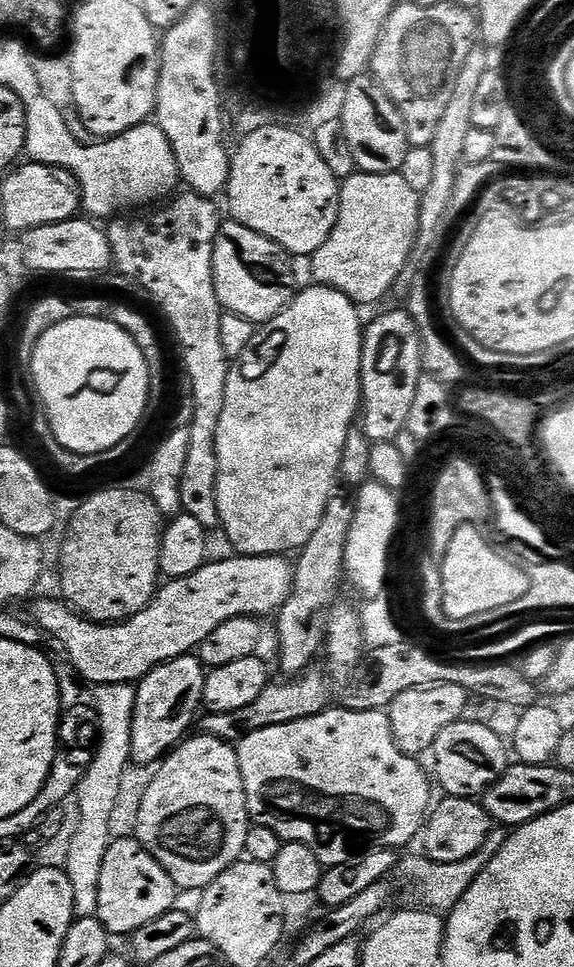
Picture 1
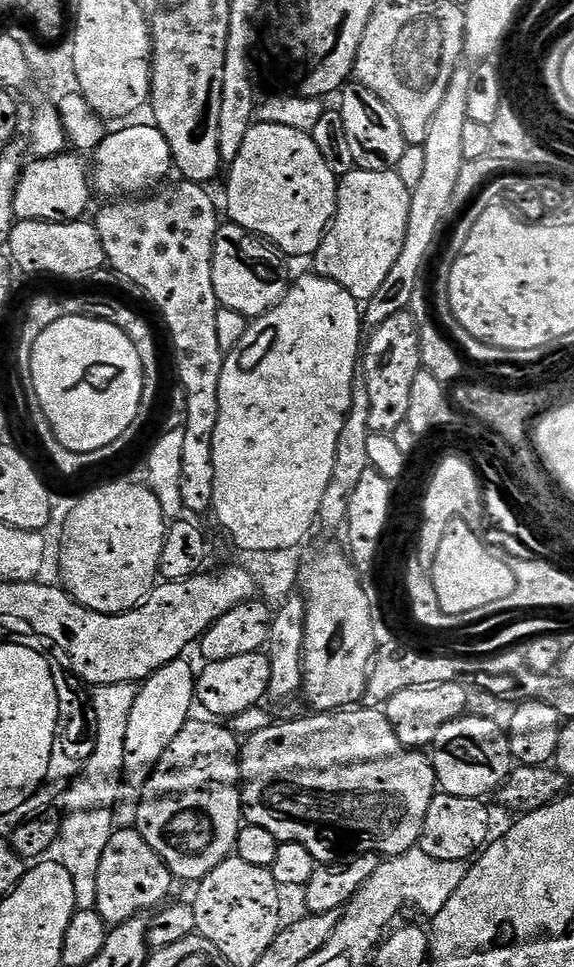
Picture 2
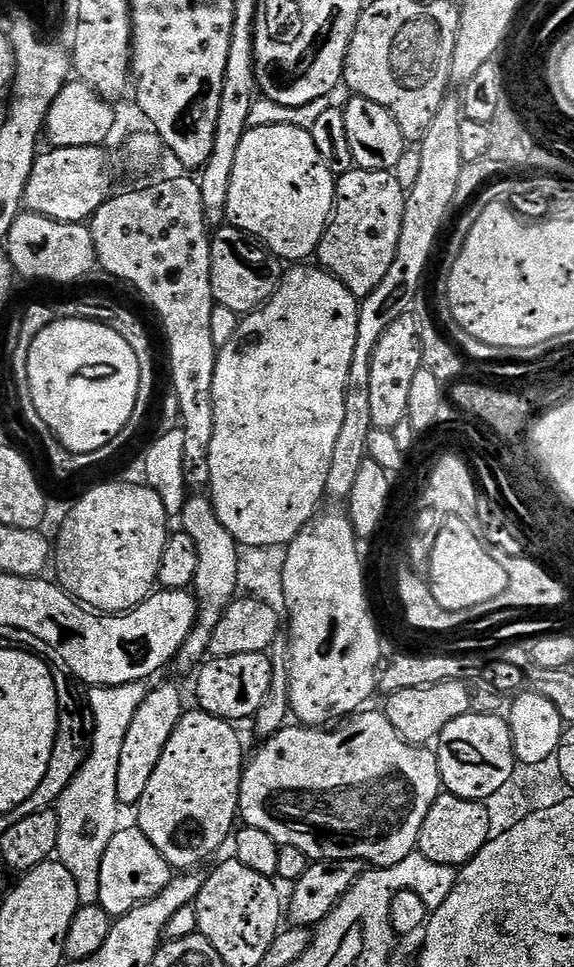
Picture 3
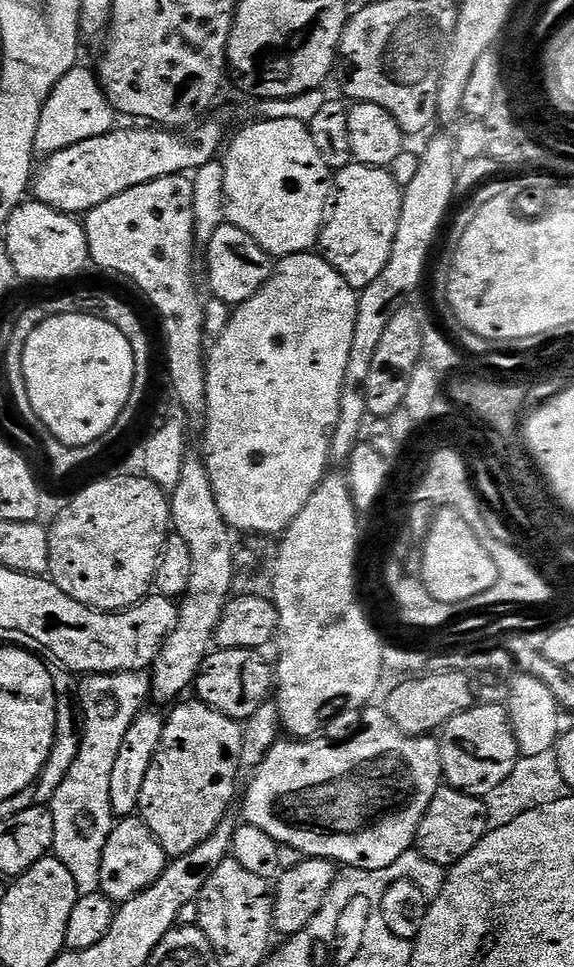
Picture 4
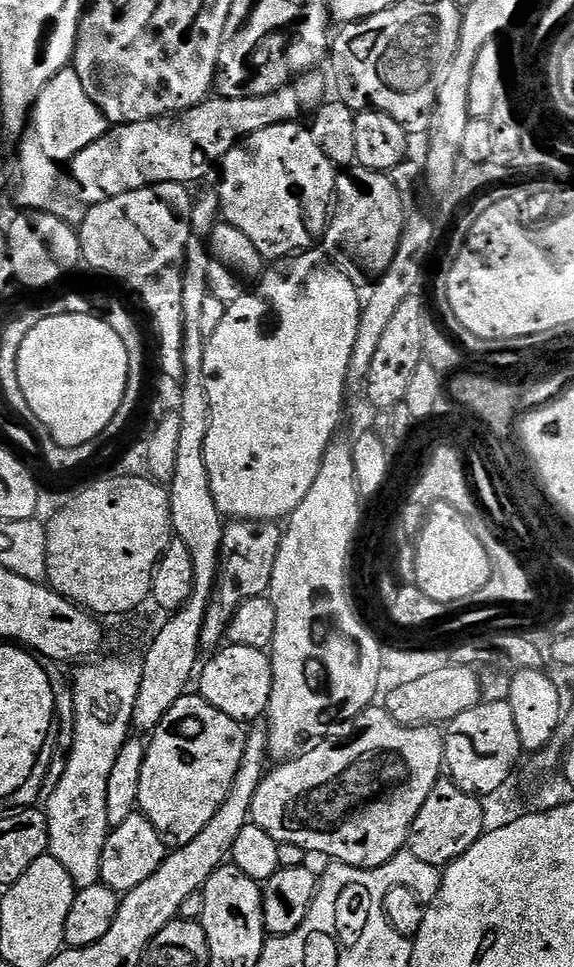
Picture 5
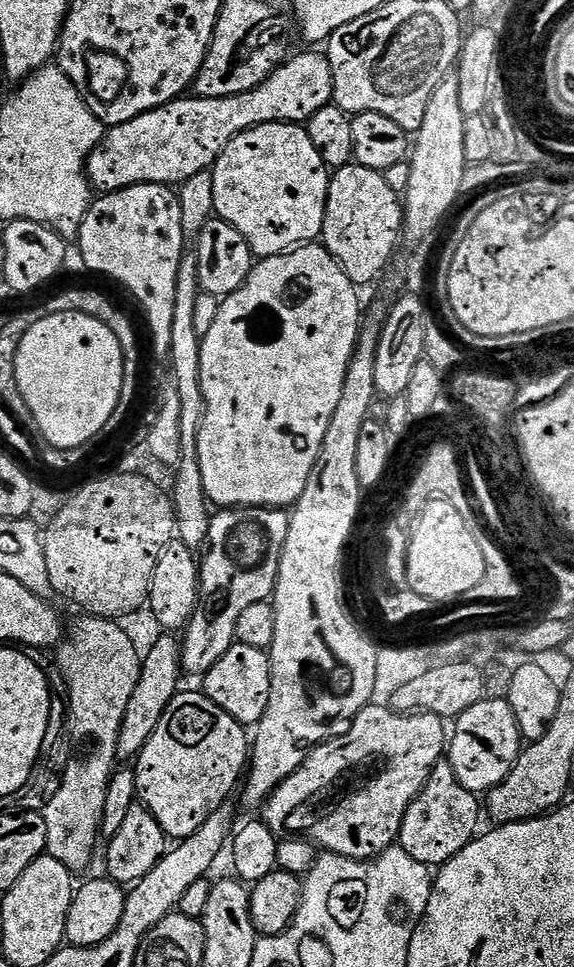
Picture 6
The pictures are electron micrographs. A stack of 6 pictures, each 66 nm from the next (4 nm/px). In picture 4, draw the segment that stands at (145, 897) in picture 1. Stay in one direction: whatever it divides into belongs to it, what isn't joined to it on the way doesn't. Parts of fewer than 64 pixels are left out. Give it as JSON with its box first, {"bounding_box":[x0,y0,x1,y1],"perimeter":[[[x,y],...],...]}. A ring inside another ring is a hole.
{"bounding_box":[100,815,170,902],"perimeter":[[[139,815],[121,819],[113,827],[110,838],[106,838],[106,846],[102,850],[100,891],[113,902],[134,898],[159,878],[168,863],[170,857],[164,853],[164,847],[156,841],[154,834],[144,825]]]}

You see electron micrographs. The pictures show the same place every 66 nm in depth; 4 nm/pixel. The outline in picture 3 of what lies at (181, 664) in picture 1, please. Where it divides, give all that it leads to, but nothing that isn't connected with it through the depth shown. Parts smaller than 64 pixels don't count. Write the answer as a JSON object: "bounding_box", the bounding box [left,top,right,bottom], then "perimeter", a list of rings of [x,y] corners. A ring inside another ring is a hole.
{"bounding_box":[118,684,185,805],"perimeter":[[[172,684],[153,687],[142,706],[138,706],[138,714],[134,714],[130,730],[126,730],[126,743],[122,745],[122,759],[118,762],[118,798],[121,805],[139,805],[150,783],[150,774],[154,774],[154,766],[158,766],[158,758],[162,758],[162,750],[166,742],[170,742],[170,734],[174,734],[174,726],[178,726],[185,711],[184,700]]]}

